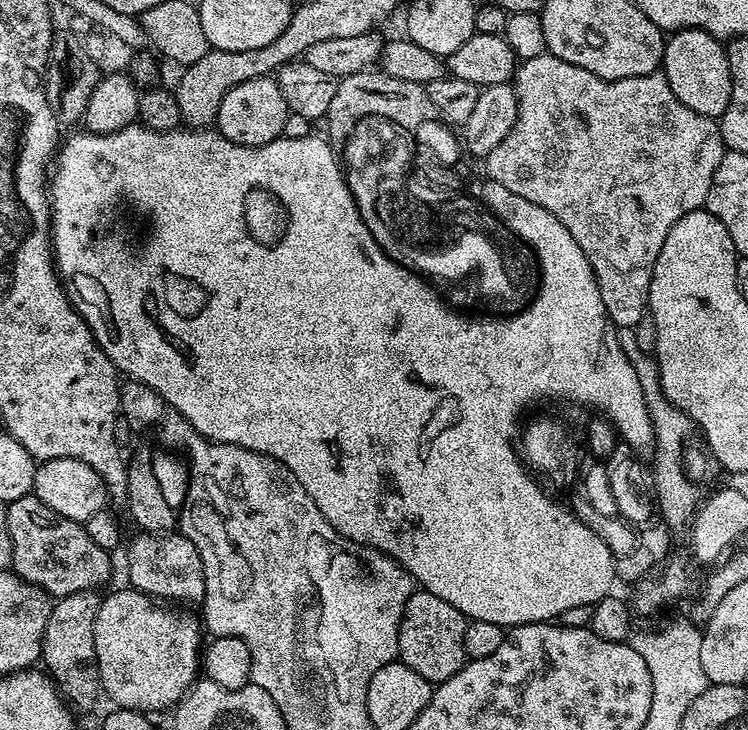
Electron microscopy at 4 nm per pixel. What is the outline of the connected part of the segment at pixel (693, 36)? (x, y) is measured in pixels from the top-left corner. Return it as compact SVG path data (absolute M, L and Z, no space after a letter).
M680 28L671 33L664 42L664 62L662 71L670 90L694 114L720 117L730 106L730 62L728 49L717 36L711 36L706 30L697 28Z

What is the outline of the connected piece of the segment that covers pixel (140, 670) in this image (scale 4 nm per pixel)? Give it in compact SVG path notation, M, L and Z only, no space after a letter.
M124 586L121 592L112 592L109 596L105 595L100 602L100 609L94 618L94 654L96 655L96 665L98 666L98 674L100 675L100 687L105 697L109 696L113 700L116 708L129 708L135 712L143 712L145 714L153 714L152 712L160 712L163 708L168 710L175 709L176 705L183 700L189 688L196 683L198 673L202 668L202 640L200 644L200 632L202 633L202 624L199 619L196 620L191 616L191 611L181 610L176 606L165 606L163 603L157 602L153 597L147 596L142 592L136 591L131 586Z

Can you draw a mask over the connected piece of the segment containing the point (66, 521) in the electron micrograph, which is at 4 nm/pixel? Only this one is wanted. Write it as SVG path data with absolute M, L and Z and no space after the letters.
M35 494L11 501L7 509L6 522L12 543L10 568L26 582L38 586L49 597L59 598L99 589L99 584L111 578L113 557L90 539L81 521L54 514Z

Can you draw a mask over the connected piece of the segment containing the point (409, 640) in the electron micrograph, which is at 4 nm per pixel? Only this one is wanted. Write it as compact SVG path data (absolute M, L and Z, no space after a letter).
M423 590L413 591L406 602L402 622L398 630L399 663L410 666L422 678L433 684L446 682L446 678L454 678L458 670L468 660L466 654L466 626L469 619L462 615L450 602L442 602L442 598L434 598L434 594Z

